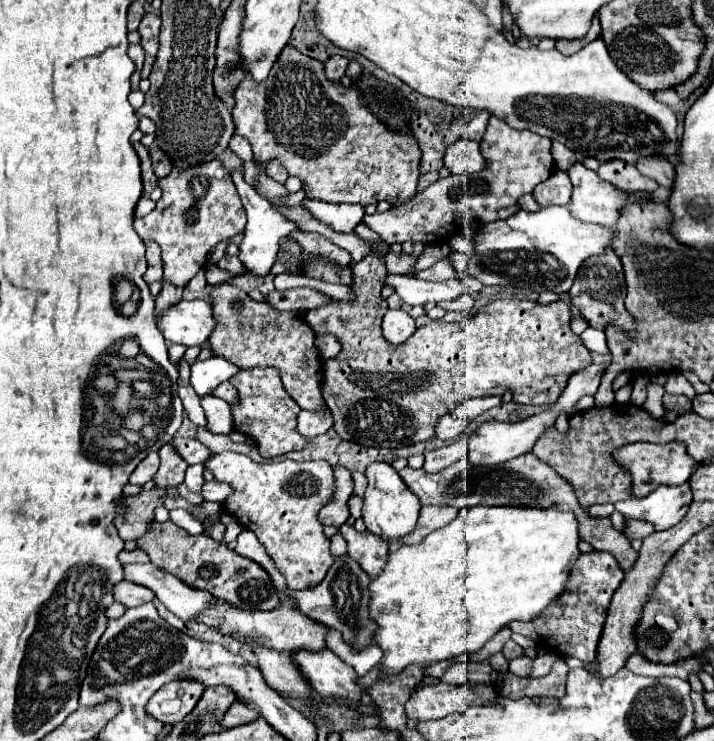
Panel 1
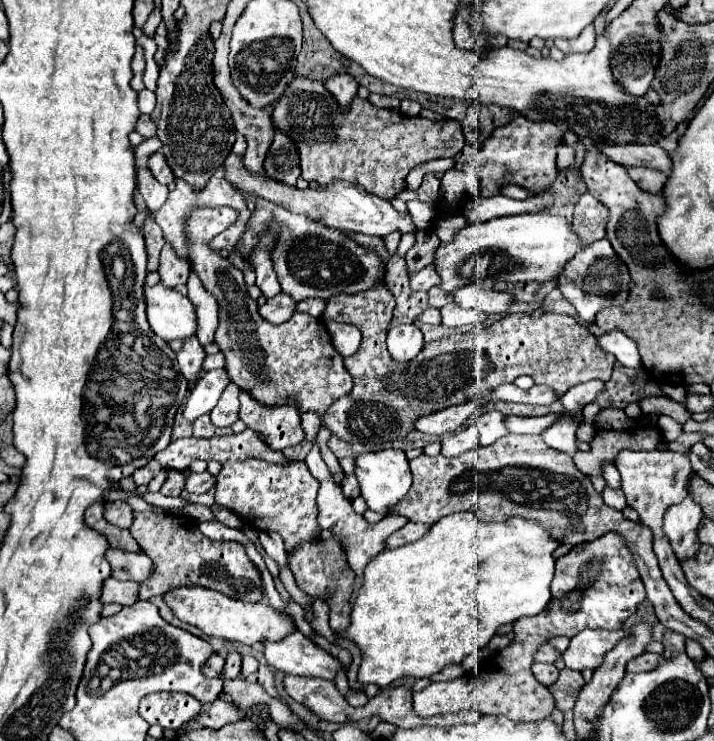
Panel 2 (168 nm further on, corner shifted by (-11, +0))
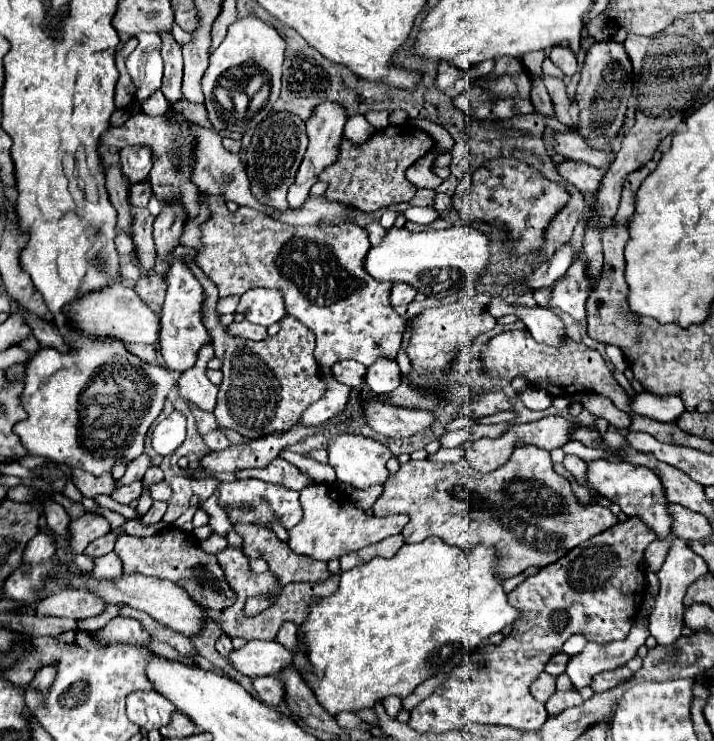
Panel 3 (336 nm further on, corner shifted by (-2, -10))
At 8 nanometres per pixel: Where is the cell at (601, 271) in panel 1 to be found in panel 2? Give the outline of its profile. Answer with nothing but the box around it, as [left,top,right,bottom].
[557,240,629,324]

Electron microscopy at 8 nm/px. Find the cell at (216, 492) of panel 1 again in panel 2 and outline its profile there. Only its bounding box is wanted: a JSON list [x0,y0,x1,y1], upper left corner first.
[185,472,215,494]

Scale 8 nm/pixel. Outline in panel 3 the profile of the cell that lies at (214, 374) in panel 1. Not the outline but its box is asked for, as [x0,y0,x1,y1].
[152,410,186,456]

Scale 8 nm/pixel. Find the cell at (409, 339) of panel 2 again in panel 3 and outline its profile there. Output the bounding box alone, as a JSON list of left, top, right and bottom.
[366,358,402,394]

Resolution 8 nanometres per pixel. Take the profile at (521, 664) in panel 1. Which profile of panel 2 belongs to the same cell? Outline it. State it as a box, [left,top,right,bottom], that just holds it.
[533,662,559,686]

